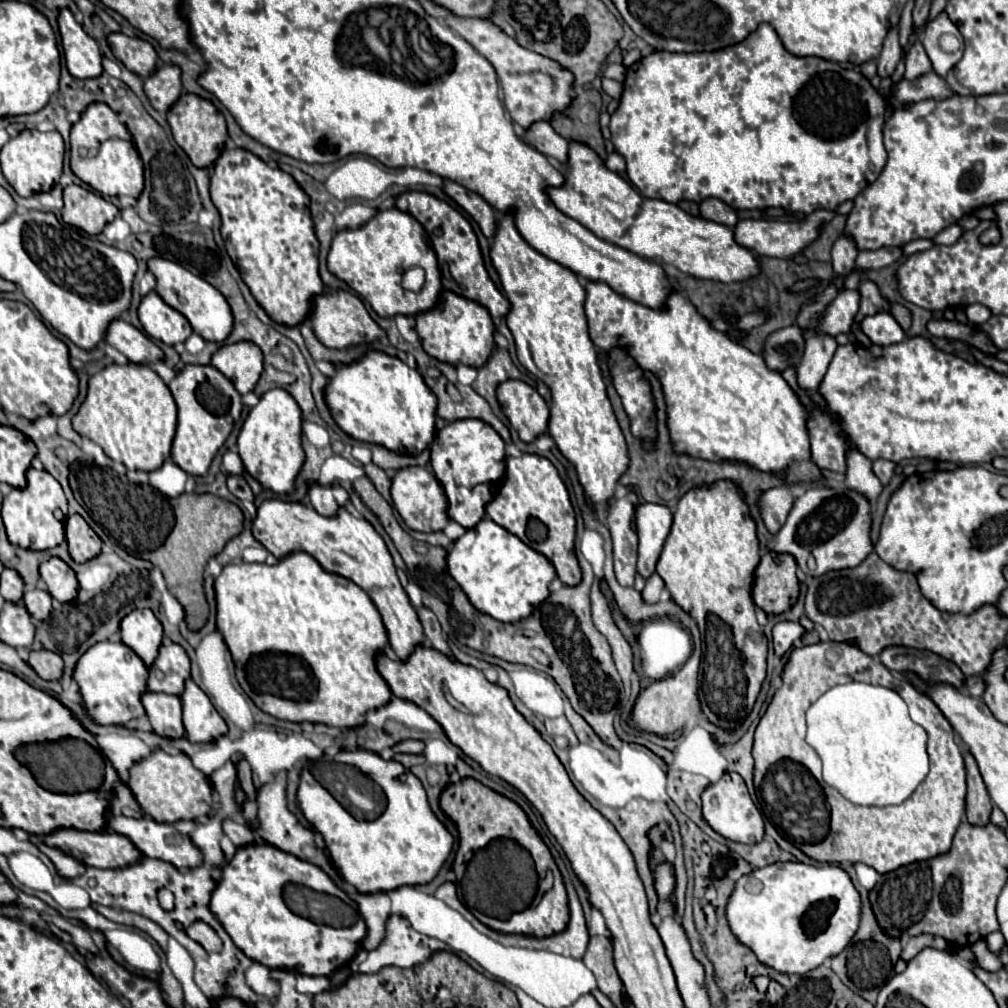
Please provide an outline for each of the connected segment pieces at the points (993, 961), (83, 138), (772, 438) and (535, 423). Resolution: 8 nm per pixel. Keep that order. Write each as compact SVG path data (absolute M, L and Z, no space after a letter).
M978 940L978 942L976 942L976 944L972 944L970 948L972 948L974 956L976 956L976 962L978 962L978 966L982 966L984 970L996 972L996 970L1000 970L1000 968L1002 968L1002 962L1000 962L1000 958L998 958L994 952L990 952L990 948L988 948L986 940Z
M102 102L90 104L80 120L72 126L70 134L70 168L72 172L92 186L102 196L134 196L144 188L144 166L134 144L118 134L130 134L116 118L110 106Z
M586 282L584 284L586 288L586 304L584 304L584 310L586 310L586 316L588 316L588 326L590 326L590 338L592 342L596 344L598 348L598 358L600 358L600 368L602 368L602 376L606 380L612 380L612 374L610 374L610 366L608 366L608 360L610 360L610 352L614 348L622 348L628 352L628 356L638 364L638 368L646 370L646 372L652 372L658 380L660 380L660 386L662 386L662 392L664 392L664 400L666 400L666 426L670 430L670 444L672 444L672 450L674 454L688 454L692 458L704 458L704 460L710 460L710 462L722 462L722 460L742 460L742 462L748 462L750 466L758 468L758 470L764 470L764 472L786 472L786 478L790 482L800 482L800 480L812 480L812 482L818 482L818 484L824 484L826 480L820 476L820 470L814 466L814 462L810 462L810 440L808 440L808 432L806 432L806 410L804 406L798 402L794 390L788 386L788 382L778 374L778 372L770 372L770 368L766 368L766 362L762 360L760 354L754 354L750 352L746 346L738 344L738 342L732 342L724 332L718 332L712 328L710 320L706 320L698 310L696 306L680 292L680 290L672 290L664 302L662 308L648 308L644 304L638 304L630 298L624 298L620 294L616 294L608 284L604 282Z
M506 380L496 394L502 412L524 442L532 442L546 432L550 412L544 398L532 386L522 380Z

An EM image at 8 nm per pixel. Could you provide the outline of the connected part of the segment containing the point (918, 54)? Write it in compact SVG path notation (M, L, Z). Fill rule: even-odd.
M914 40L906 52L906 74L904 76L908 80L914 80L914 78L918 78L930 70L932 70L932 64L930 64L930 58L926 56L922 42Z

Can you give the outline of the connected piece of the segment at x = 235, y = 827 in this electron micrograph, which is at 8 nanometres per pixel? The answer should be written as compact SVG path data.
M224 820L222 824L224 828L224 834L234 842L236 848L244 848L244 846L250 846L250 844L256 844L256 838L254 838L254 832L240 824L240 822L234 822L234 820Z

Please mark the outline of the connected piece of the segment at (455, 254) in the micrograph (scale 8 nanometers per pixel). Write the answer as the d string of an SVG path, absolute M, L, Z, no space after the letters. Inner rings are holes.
M412 190L402 192L396 198L396 208L406 214L412 214L424 226L424 230L432 242L432 248L438 256L438 266L440 266L440 274L442 274L442 288L452 290L468 300L482 304L484 308L488 308L492 318L502 318L508 314L510 302L490 280L484 260L482 260L482 254L480 254L476 234L474 234L470 222L458 210L454 210L450 204L446 204L444 200L438 200L432 194L412 192Z

